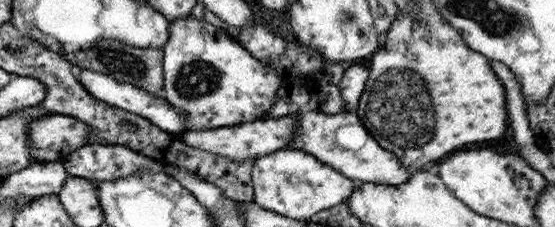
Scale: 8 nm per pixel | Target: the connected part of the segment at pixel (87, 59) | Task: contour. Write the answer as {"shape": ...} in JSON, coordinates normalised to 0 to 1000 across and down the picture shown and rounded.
{"shape":[[[171,181],[151,225],[132,233],[132,286],[144,304],[164,304],[171,322],[186,322],[207,357],[232,366],[256,396],[290,423],[292,348],[292,216],[247,216],[214,181]]]}

